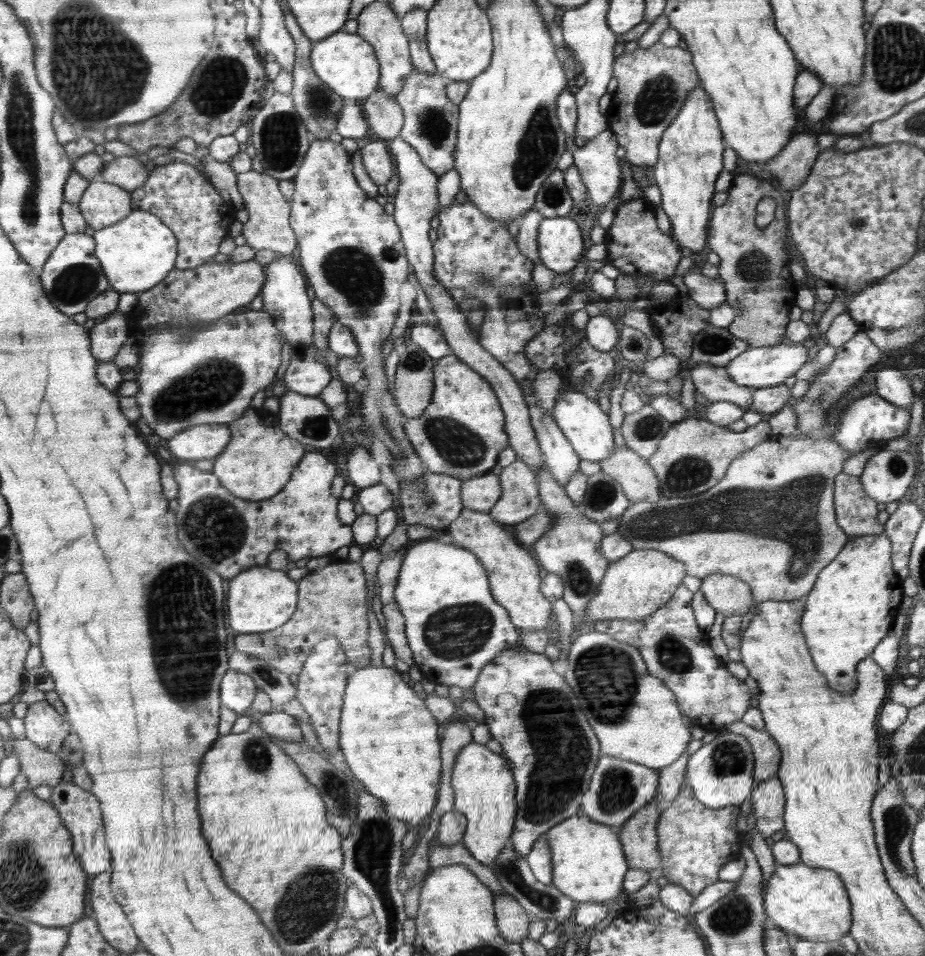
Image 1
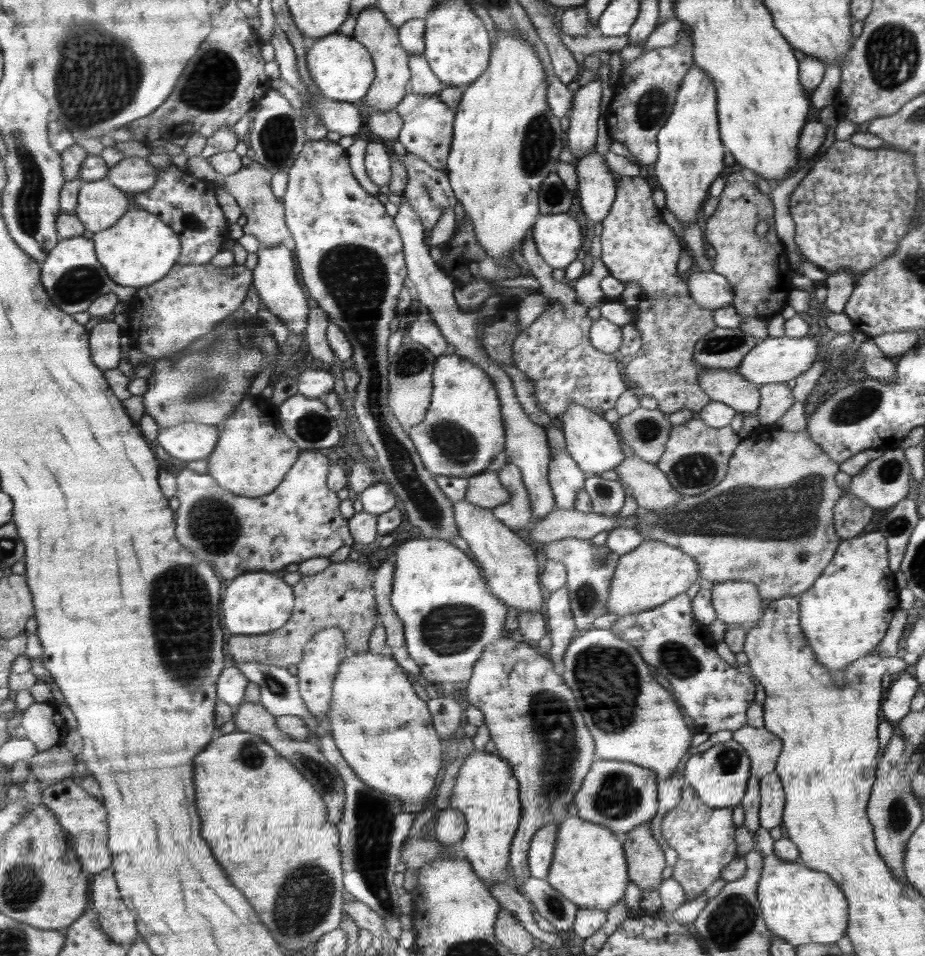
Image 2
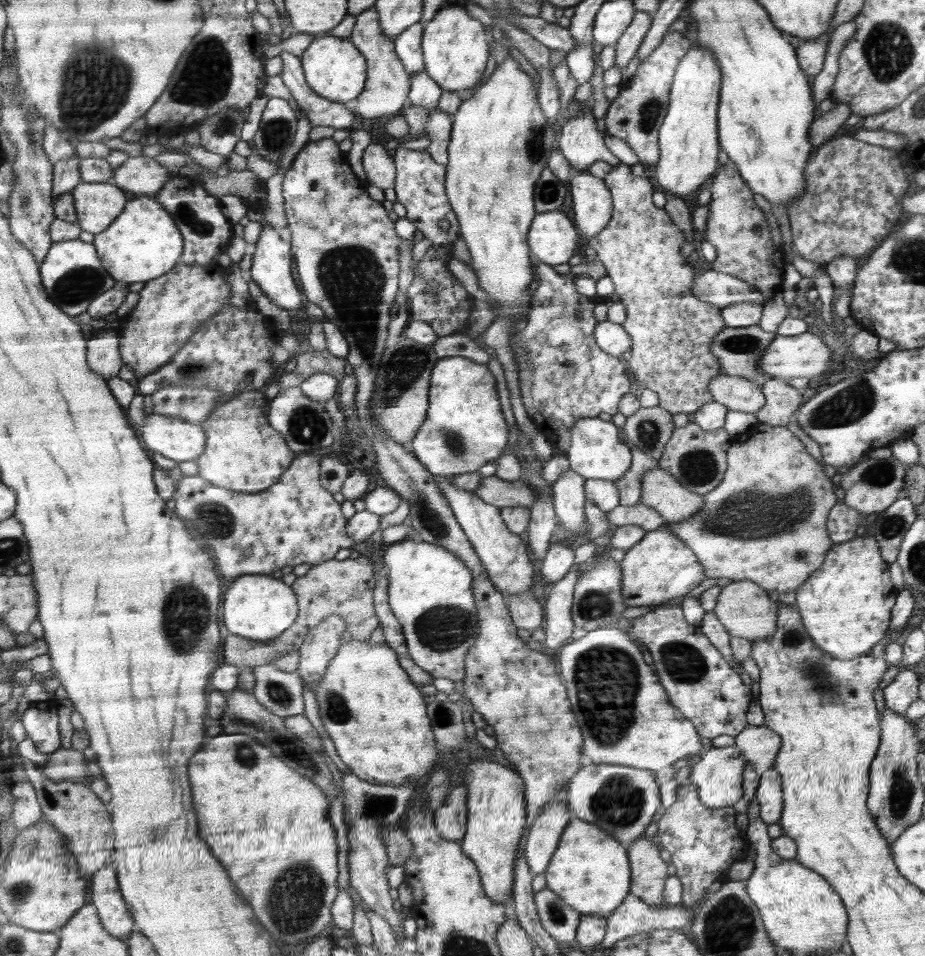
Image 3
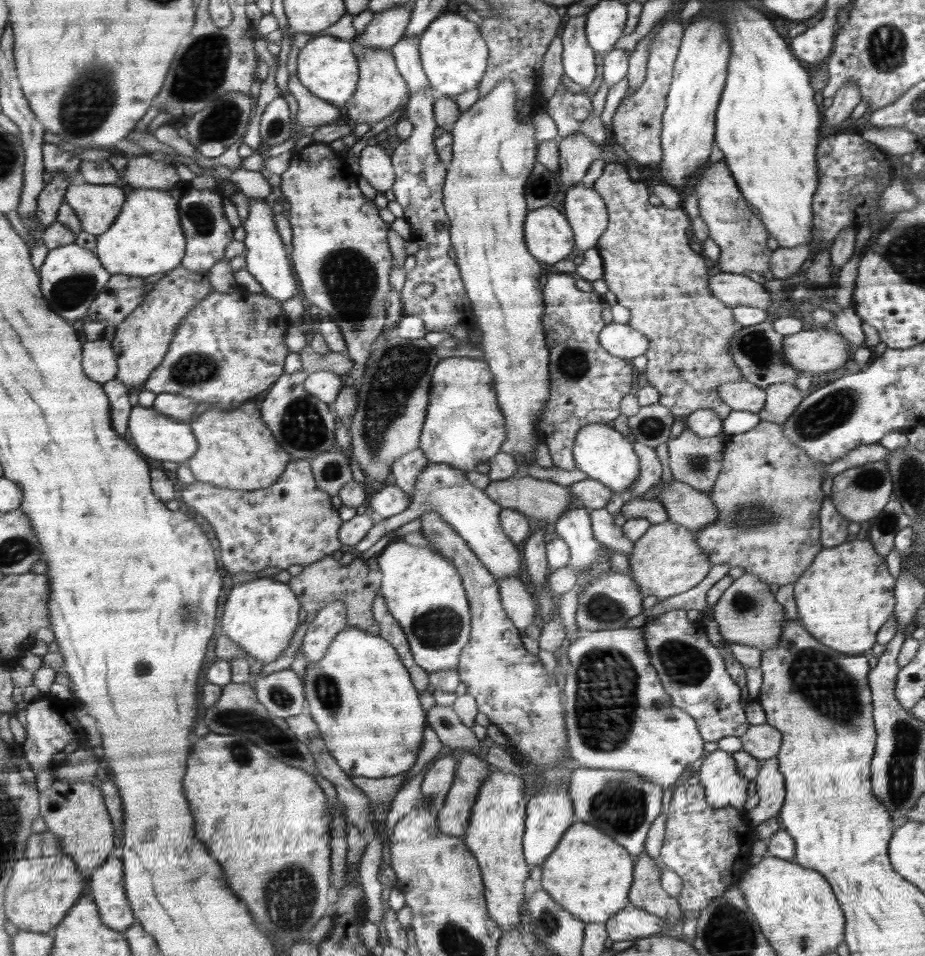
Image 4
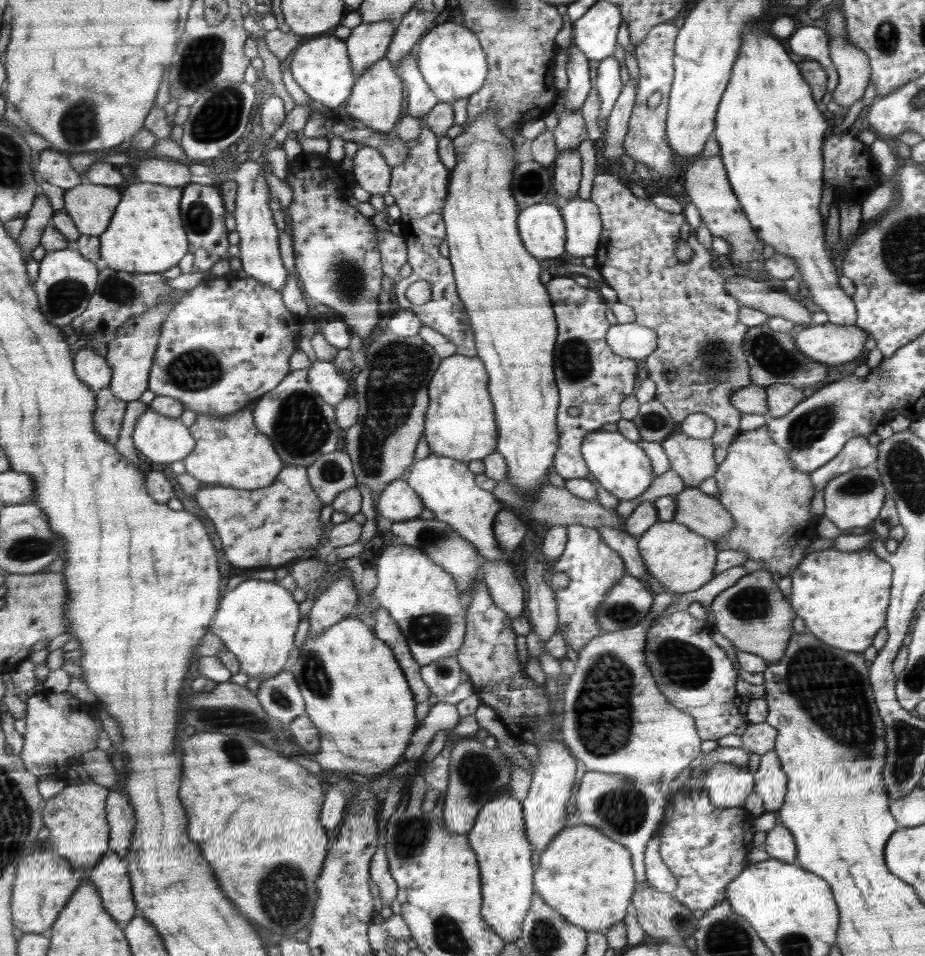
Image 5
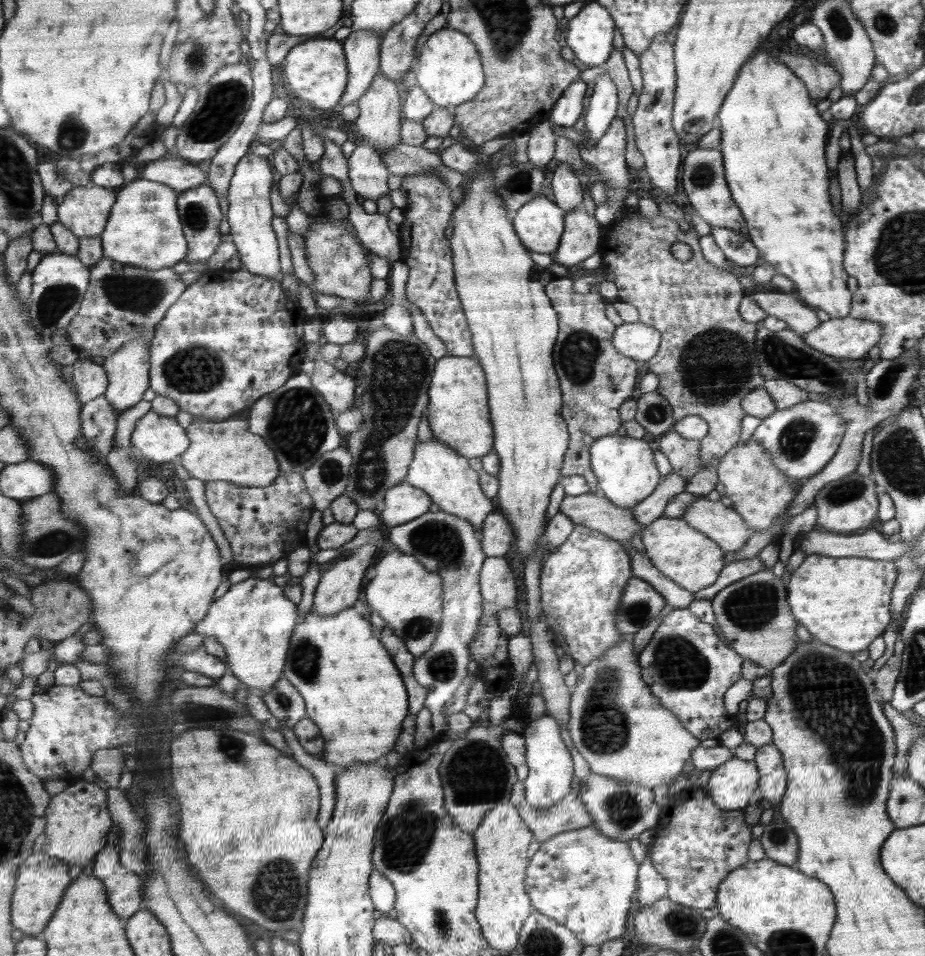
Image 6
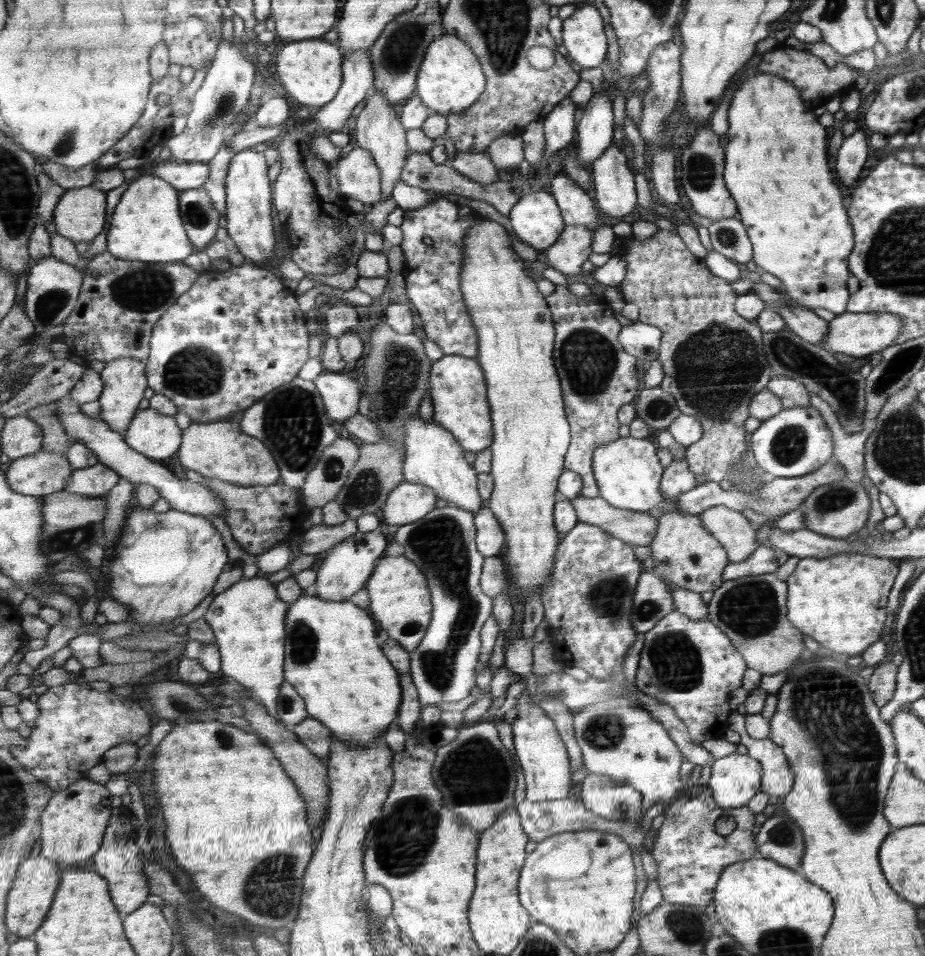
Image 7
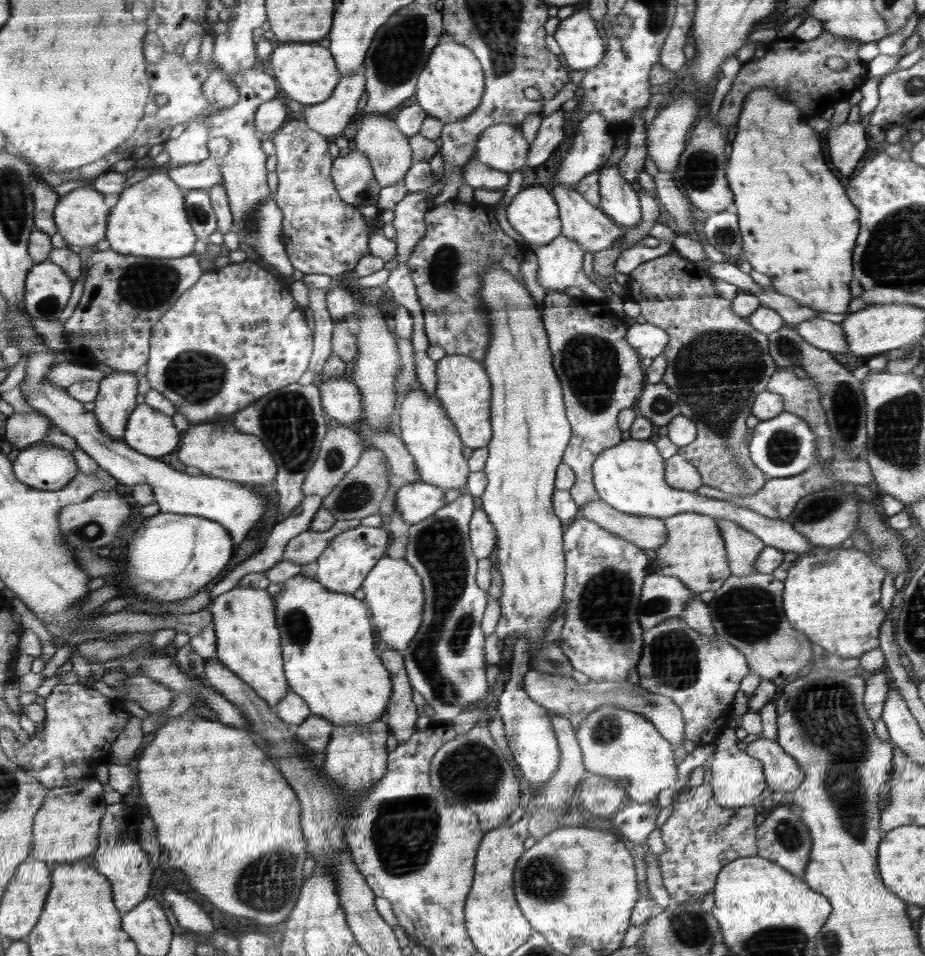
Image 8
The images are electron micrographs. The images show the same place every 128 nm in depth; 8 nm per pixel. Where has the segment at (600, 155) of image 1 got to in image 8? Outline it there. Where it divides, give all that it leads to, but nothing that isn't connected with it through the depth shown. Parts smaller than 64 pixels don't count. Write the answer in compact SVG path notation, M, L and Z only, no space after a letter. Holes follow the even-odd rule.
M560 234L551 243L535 247L534 253L538 259L537 281L548 291L564 291L570 286L577 286L587 296L594 299L605 300L604 291L594 284L592 277L587 276L582 269L584 258L583 248L572 239Z

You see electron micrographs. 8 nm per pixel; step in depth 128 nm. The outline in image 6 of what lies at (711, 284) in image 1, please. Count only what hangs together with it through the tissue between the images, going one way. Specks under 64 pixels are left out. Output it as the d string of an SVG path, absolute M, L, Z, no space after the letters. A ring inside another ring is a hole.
M752 287L747 288L747 296L762 307L768 315L781 318L786 322L788 329L801 336L816 330L822 324L816 315L816 310L804 304L794 292L784 293L781 290L758 292L755 287Z

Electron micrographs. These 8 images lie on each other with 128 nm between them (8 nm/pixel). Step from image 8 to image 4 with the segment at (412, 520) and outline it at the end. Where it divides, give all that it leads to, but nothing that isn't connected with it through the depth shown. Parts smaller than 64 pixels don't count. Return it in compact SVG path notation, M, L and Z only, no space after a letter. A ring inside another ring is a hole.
M387 482L373 495L368 508L387 519L406 511L410 504L411 500L408 499L408 495L398 485Z

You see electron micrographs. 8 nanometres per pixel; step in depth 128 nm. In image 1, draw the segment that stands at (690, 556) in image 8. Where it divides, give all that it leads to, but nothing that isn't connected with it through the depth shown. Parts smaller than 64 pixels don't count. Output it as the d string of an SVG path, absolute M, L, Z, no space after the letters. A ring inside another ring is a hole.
M633 550L629 555L611 562L599 594L587 605L587 623L610 620L644 621L654 611L669 603L688 575L683 561L661 550Z

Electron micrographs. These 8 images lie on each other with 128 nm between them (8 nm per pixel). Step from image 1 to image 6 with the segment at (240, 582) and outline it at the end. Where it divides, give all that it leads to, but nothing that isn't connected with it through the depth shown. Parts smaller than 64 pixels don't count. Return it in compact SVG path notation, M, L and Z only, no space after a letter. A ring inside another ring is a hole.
M248 578L219 598L196 633L217 636L229 654L235 676L252 689L272 692L283 676L289 640L296 627L296 604L288 600L282 587L268 579Z

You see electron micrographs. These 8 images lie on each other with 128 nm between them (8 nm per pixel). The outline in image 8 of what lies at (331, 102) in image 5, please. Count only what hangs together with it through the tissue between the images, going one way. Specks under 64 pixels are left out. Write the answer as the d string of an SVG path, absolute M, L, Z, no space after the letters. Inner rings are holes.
M296 42L296 44L282 44L275 46L269 57L270 66L274 68L274 76L279 81L282 95L287 95L292 100L302 105L324 103L331 98L338 84L338 65L335 63L331 50L312 44Z

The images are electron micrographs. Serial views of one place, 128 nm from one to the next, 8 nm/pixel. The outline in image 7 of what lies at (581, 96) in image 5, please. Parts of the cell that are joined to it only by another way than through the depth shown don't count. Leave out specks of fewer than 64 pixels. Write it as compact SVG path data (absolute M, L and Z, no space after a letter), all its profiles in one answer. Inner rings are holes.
M569 97L548 116L548 120L542 122L545 132L544 142L546 142L542 159L547 159L564 149L574 138L576 106L577 104Z

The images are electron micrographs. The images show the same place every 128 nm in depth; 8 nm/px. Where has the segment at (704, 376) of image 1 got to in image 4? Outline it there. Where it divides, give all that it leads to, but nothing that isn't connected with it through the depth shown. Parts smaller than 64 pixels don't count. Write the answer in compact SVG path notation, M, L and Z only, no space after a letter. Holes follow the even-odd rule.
M746 378L726 383L718 388L719 397L731 405L732 410L757 413L766 406L766 390L748 382Z

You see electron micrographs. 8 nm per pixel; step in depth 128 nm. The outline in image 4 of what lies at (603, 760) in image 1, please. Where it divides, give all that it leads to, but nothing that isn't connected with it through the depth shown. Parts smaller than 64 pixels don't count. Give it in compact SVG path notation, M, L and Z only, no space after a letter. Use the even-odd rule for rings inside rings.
M572 766L570 784L570 797L574 801L574 822L588 823L601 829L612 840L622 845L632 856L642 855L646 834L650 830L650 824L660 816L660 804L662 804L662 787L653 782L644 782L644 778L632 771L614 771L612 769L589 769L580 766Z

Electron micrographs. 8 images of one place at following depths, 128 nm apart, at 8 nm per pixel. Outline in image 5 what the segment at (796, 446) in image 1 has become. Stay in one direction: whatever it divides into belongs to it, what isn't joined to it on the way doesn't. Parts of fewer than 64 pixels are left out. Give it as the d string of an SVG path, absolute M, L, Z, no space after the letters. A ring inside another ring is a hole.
M765 424L753 431L740 432L727 448L727 456L719 464L714 478L719 490L716 497L733 518L732 528L723 537L713 541L718 551L743 550L750 556L749 560L764 561L764 571L772 572L772 575L778 573L780 577L792 575L799 568L806 554L806 550L802 550L806 546L800 546L798 542L802 542L802 538L814 538L814 528L816 528L816 522L812 522L810 518L814 485L809 473L802 472L792 464L787 451L775 443Z

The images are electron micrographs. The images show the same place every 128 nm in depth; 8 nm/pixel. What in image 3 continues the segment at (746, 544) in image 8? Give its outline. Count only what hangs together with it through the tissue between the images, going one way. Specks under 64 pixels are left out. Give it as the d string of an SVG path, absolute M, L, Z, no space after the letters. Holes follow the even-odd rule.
M655 468L641 478L640 503L653 508L668 522L688 518L703 505L703 495L684 488L669 472Z

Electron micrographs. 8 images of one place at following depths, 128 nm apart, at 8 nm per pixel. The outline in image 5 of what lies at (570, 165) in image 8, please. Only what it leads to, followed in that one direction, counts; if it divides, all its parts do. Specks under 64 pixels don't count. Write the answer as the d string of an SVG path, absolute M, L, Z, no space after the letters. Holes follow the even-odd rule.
M615 57L601 60L596 76L596 86L600 104L597 121L604 121L610 116L616 100L619 98L623 84L620 77L620 64Z

